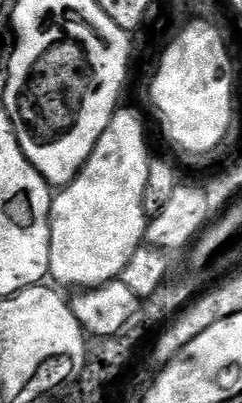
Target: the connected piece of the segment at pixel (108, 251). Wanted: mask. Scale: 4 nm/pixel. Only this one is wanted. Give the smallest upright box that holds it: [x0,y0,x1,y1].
[49,108,152,288]

